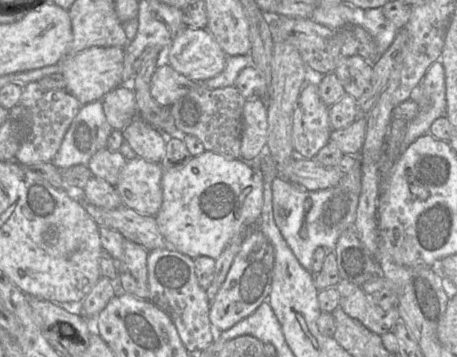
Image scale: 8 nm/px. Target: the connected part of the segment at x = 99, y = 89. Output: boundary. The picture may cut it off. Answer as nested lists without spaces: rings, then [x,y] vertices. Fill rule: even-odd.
[[[90,47],[60,62],[60,72],[66,79],[66,90],[82,105],[101,101],[113,89],[122,85],[124,47]]]

